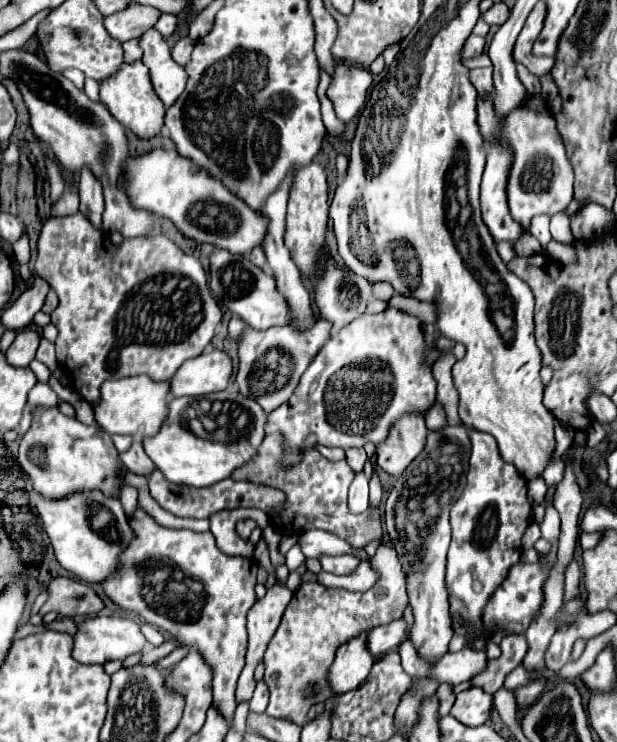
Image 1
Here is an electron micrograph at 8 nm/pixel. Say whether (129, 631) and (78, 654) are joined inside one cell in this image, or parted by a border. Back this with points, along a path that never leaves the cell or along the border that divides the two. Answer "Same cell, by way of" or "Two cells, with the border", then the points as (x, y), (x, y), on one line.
Same cell, by way of (128, 638), (109, 640)

